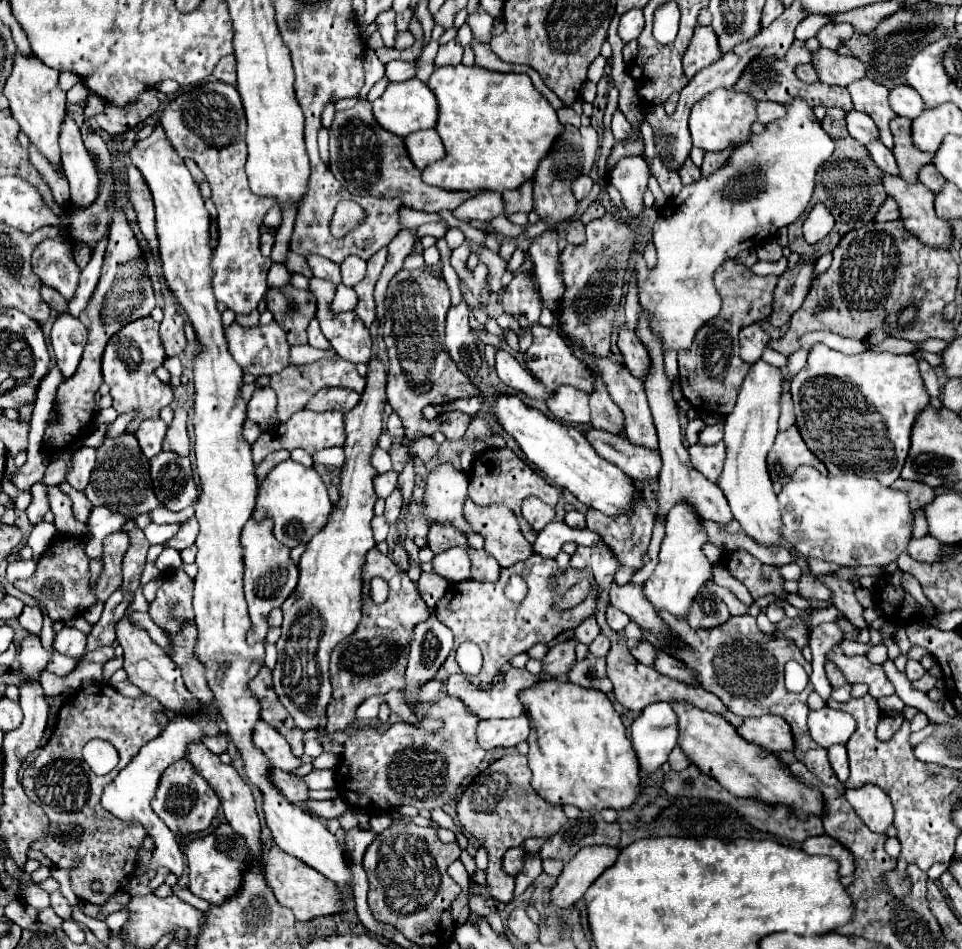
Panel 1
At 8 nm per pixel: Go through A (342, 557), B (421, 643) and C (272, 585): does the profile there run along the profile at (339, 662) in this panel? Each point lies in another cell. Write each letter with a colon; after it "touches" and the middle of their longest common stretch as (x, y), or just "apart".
A: touches (350, 633)
B: touches (406, 656)
C: apart

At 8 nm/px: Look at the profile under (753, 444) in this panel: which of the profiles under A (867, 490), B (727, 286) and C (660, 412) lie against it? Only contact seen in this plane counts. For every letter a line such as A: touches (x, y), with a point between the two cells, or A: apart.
A: touches (780, 515)
B: touches (738, 393)
C: touches (725, 499)

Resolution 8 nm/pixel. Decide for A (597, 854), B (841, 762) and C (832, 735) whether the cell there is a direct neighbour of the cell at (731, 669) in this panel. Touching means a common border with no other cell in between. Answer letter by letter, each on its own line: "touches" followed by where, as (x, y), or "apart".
A: apart
B: touches (832, 769)
C: touches (811, 732)

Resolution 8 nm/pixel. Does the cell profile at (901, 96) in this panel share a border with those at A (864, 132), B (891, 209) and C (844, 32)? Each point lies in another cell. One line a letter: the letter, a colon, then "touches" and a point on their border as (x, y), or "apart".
A: apart
B: apart
C: apart

